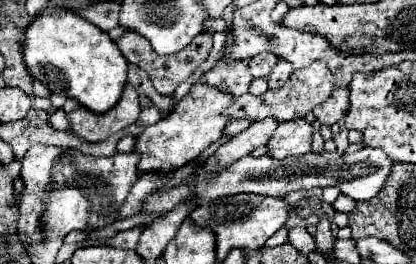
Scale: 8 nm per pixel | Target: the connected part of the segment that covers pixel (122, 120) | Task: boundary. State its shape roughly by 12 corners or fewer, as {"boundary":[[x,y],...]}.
{"boundary":[[127,83],[107,113],[65,101],[73,133],[89,143],[135,123],[137,89]]}

